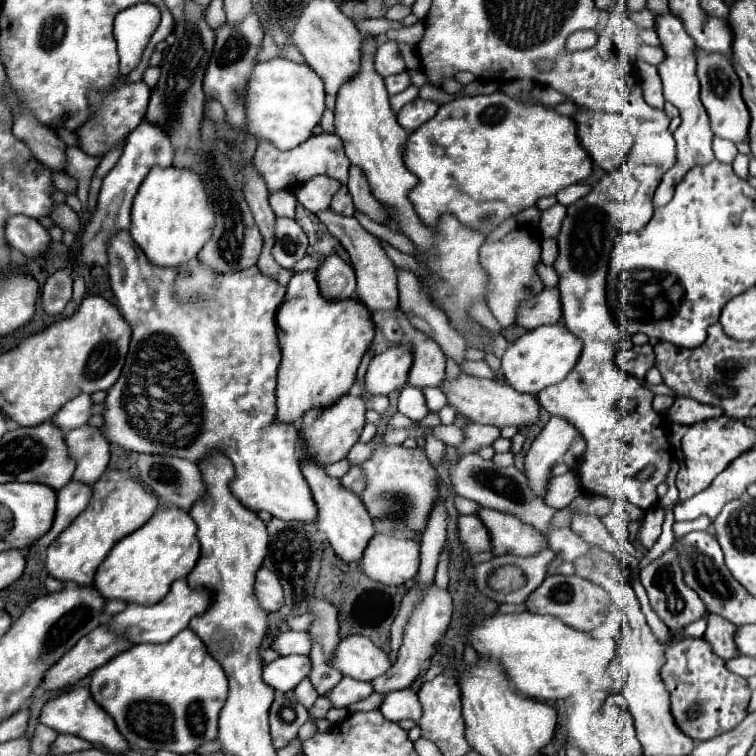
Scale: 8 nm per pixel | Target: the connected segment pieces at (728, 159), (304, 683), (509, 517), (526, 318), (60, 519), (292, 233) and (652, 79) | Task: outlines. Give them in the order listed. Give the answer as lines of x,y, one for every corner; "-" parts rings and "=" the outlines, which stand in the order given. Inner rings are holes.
715,137
713,151
715,151
715,159
721,161
721,163
733,163
733,159
737,155
735,143
731,143
727,139
721,139
721,137
=
309,677
303,679
298,686
294,689
296,700
301,703
307,709
313,706
313,703
319,697
317,691
315,691
311,684
=
479,507
477,517
489,529
491,537
491,553
493,555
535,555
547,547
547,539
533,529
533,525
523,523
513,513
503,513
489,507
=
543,289
541,293
521,301
515,323
525,327
527,331
537,329
541,325
553,325
561,319
561,301
557,289
=
71,481
69,485
65,485
65,489
57,491
57,515
55,515
55,523
51,527
51,531
47,535
43,535
37,543
35,543
35,551
39,549
47,549
47,545
81,513
87,509
91,501
91,485
81,483
81,481
=
277,217
275,245
273,245
275,261
281,267
291,269
297,261
305,257
305,251
307,251
307,235
297,225
297,221
287,217
=
637,61
637,63
635,63
635,71
637,71
637,75
639,75
645,101
647,101
651,107
663,109
665,97
663,97
663,85
661,85
657,67
655,67
655,65
649,65
649,63
643,63
643,61

